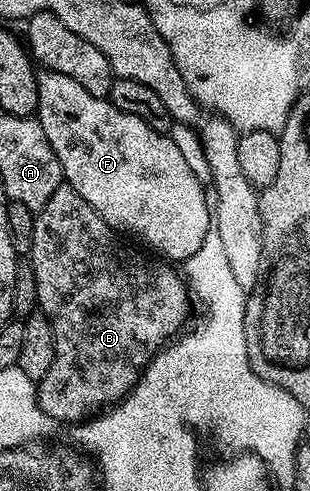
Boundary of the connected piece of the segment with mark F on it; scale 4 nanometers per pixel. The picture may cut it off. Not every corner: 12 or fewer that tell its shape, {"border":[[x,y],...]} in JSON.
{"border":[[65,74],[37,119],[71,188],[185,262],[213,212],[186,154]]}

